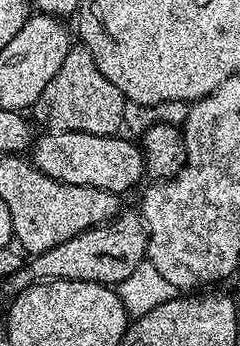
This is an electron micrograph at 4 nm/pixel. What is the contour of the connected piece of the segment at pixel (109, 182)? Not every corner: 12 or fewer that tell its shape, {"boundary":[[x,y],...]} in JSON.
{"boundary":[[64,130],[29,161],[61,184],[126,195],[144,181],[130,137]]}

